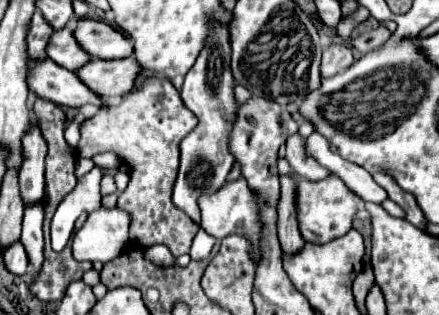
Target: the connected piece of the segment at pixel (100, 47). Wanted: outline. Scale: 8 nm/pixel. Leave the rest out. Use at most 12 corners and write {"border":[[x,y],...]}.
{"border":[[79,19],[73,37],[95,59],[123,59],[129,39],[101,21]]}

